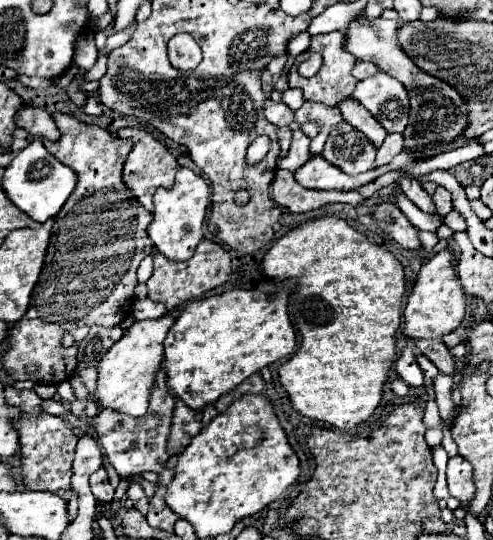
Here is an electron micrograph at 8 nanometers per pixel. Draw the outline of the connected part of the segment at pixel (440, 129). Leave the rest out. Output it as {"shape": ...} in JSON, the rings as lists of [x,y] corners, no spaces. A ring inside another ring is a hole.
{"shape":[[[376,18],[368,24],[360,24],[354,20],[346,30],[346,50],[354,54],[358,60],[368,60],[378,64],[378,68],[396,80],[400,80],[410,96],[410,122],[404,130],[404,148],[416,156],[416,160],[426,160],[442,152],[442,148],[454,144],[464,138],[462,132],[468,124],[468,102],[446,82],[428,76],[422,72],[396,42],[396,20]]]}

